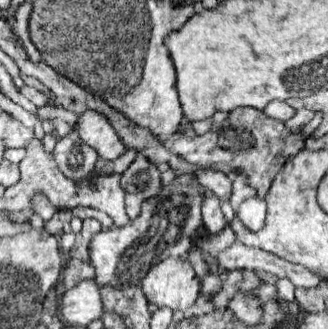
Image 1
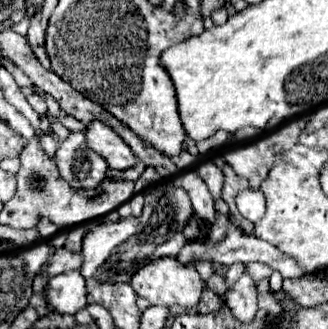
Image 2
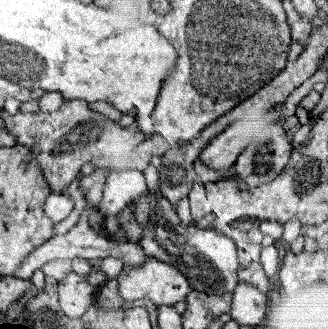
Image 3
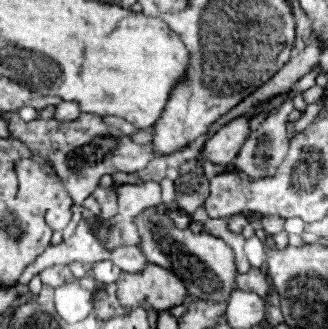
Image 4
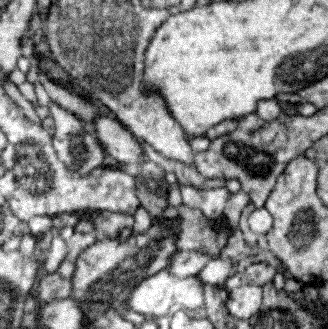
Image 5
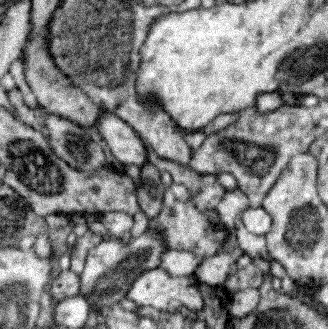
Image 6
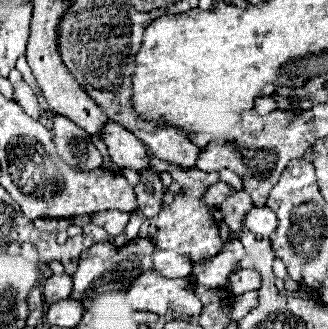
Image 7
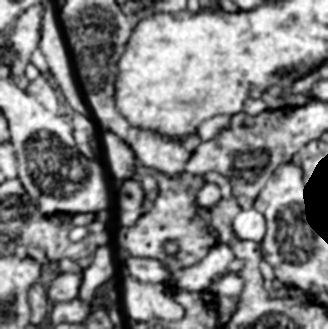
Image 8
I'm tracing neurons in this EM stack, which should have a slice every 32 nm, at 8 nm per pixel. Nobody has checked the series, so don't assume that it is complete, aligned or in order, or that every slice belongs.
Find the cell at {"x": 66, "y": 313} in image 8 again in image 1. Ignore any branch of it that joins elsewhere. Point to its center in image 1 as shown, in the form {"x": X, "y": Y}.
{"x": 83, "y": 302}

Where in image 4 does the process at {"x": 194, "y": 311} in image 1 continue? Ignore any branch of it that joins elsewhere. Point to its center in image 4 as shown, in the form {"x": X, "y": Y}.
{"x": 104, "y": 302}

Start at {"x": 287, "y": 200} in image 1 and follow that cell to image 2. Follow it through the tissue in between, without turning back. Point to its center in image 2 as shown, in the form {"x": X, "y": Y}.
{"x": 303, "y": 221}

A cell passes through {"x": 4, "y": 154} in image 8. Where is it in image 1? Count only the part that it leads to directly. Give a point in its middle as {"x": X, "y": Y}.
{"x": 7, "y": 175}

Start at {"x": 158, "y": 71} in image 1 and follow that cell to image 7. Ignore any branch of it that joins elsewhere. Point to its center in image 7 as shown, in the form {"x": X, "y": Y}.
{"x": 99, "y": 39}

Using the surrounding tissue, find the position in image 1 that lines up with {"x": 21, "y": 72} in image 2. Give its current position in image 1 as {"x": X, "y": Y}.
{"x": 11, "y": 60}

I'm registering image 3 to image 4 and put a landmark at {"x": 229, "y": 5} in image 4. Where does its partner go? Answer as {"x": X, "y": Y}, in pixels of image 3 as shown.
{"x": 217, "y": 8}

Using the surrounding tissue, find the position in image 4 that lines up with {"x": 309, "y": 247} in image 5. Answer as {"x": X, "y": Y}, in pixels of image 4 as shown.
{"x": 5, "y": 246}

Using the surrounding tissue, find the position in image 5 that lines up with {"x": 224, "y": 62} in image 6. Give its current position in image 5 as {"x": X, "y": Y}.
{"x": 222, "y": 63}

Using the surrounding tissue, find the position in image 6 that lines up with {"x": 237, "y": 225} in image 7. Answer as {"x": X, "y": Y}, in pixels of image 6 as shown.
{"x": 234, "y": 226}

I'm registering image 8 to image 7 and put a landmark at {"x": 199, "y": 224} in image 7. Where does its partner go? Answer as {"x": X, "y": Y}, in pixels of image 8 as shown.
{"x": 184, "y": 228}

